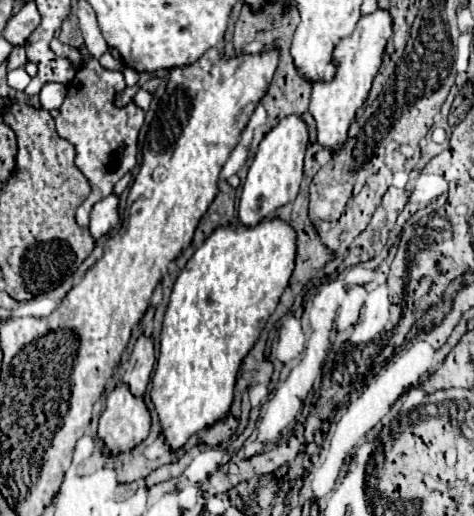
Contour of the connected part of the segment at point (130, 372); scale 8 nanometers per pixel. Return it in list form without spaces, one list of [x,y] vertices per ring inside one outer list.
[[[141,334],[135,342],[133,354],[129,358],[129,366],[123,374],[123,382],[129,386],[129,390],[135,396],[141,396],[149,384],[151,372],[155,366],[155,344],[153,338],[147,334]]]

